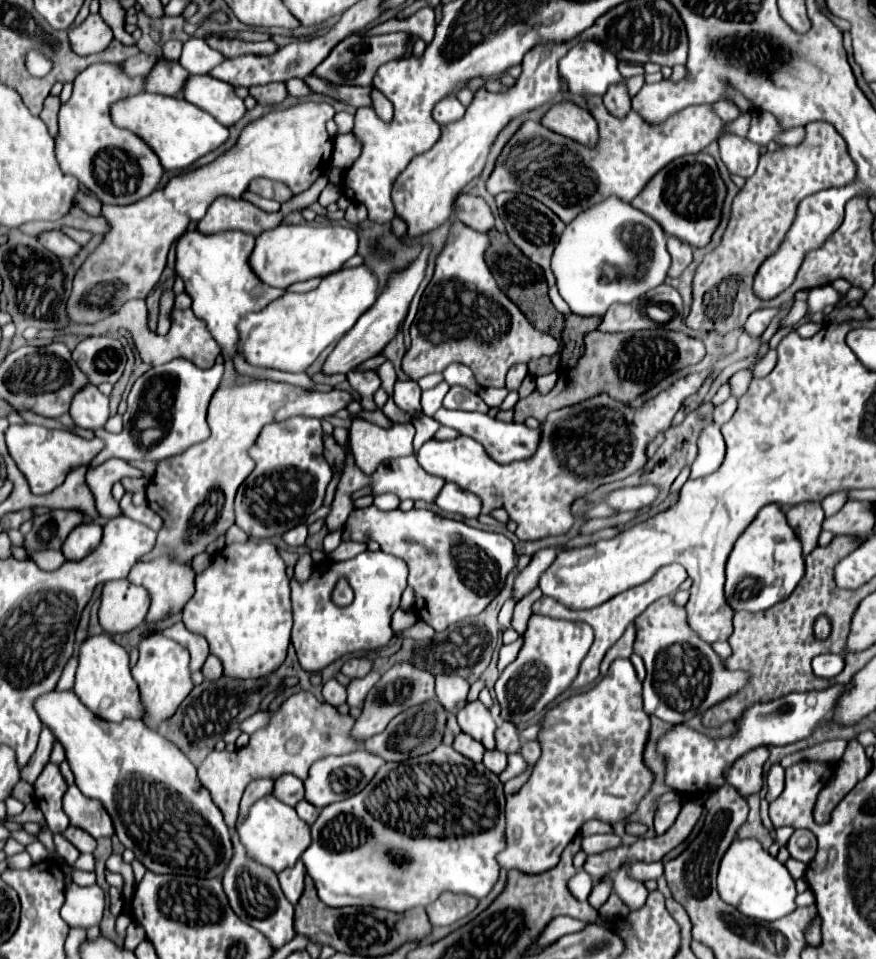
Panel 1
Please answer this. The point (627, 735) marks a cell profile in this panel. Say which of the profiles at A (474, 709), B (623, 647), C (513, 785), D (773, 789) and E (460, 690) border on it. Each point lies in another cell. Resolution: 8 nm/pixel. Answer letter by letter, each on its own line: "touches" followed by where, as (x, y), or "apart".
A: apart
B: touches (611, 663)
C: touches (522, 784)
D: apart
E: apart

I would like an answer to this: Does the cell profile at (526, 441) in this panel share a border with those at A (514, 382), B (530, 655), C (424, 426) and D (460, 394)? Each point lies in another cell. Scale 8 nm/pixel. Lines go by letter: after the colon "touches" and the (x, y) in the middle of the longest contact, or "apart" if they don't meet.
A: apart
B: apart
C: touches (436, 421)
D: touches (463, 410)

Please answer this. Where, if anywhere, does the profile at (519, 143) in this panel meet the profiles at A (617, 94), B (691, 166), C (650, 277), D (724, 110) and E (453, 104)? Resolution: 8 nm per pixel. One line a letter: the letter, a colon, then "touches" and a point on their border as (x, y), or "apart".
A: touches (611, 113)
B: touches (660, 170)
C: touches (597, 203)
D: touches (716, 114)
E: apart

